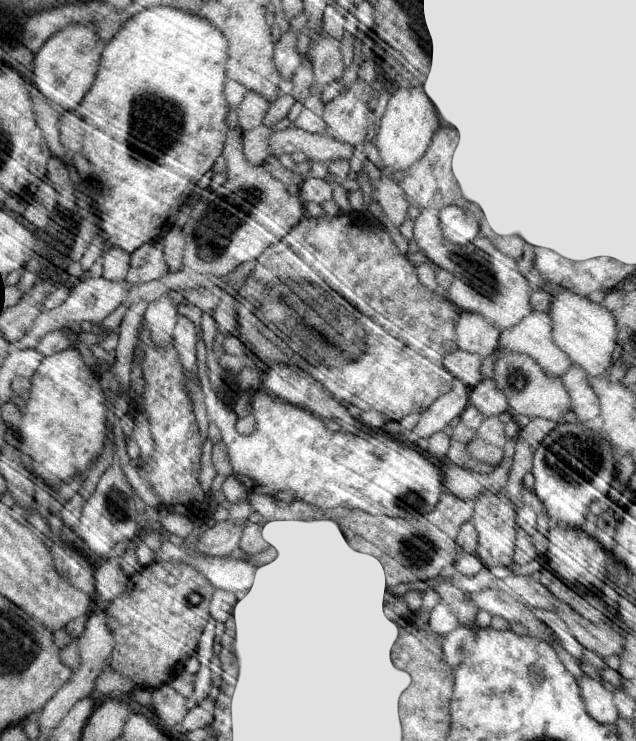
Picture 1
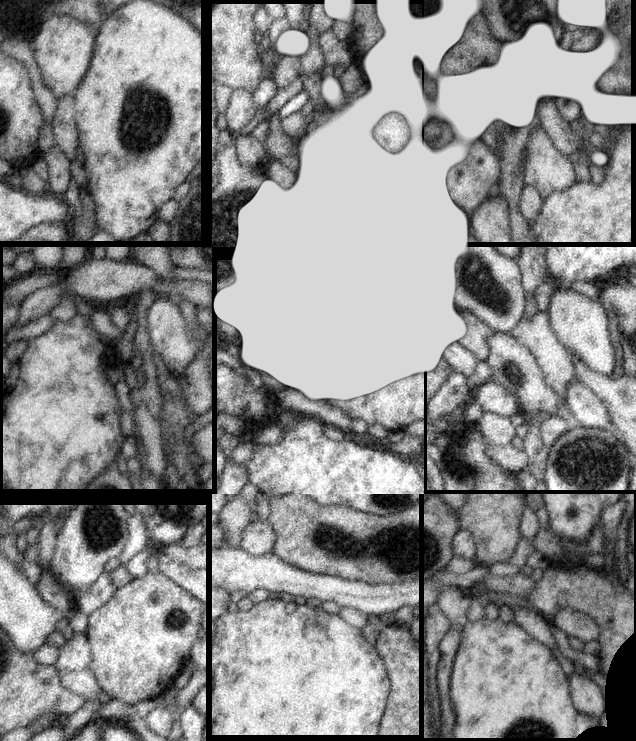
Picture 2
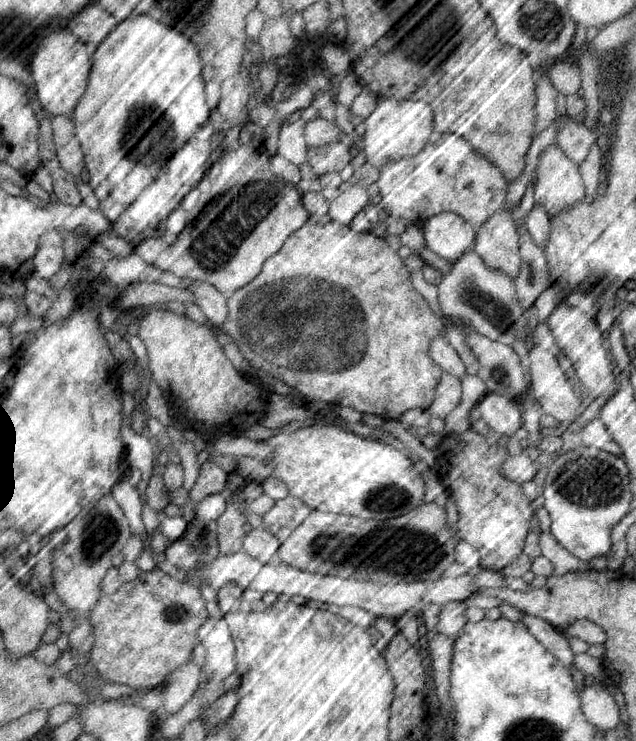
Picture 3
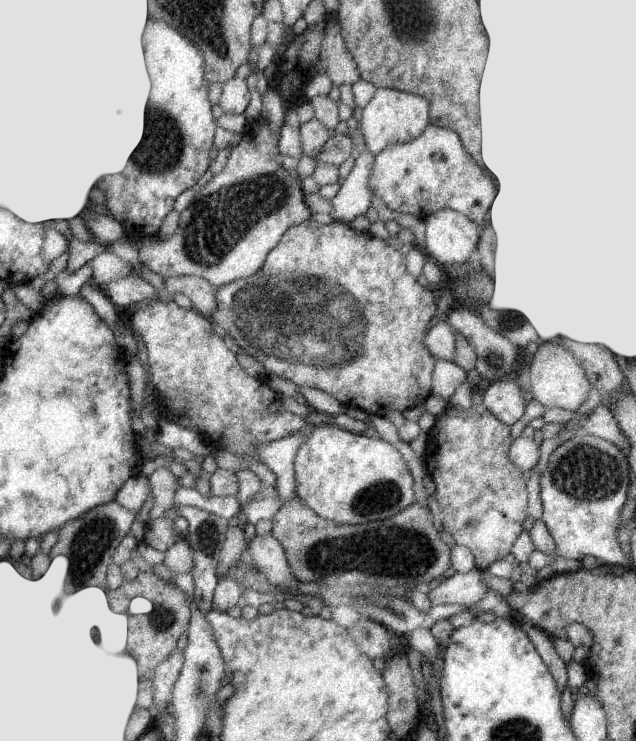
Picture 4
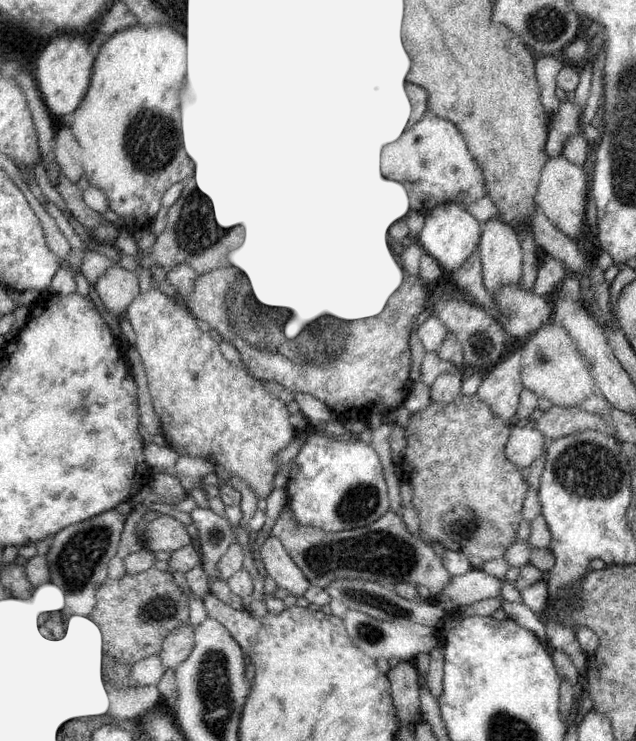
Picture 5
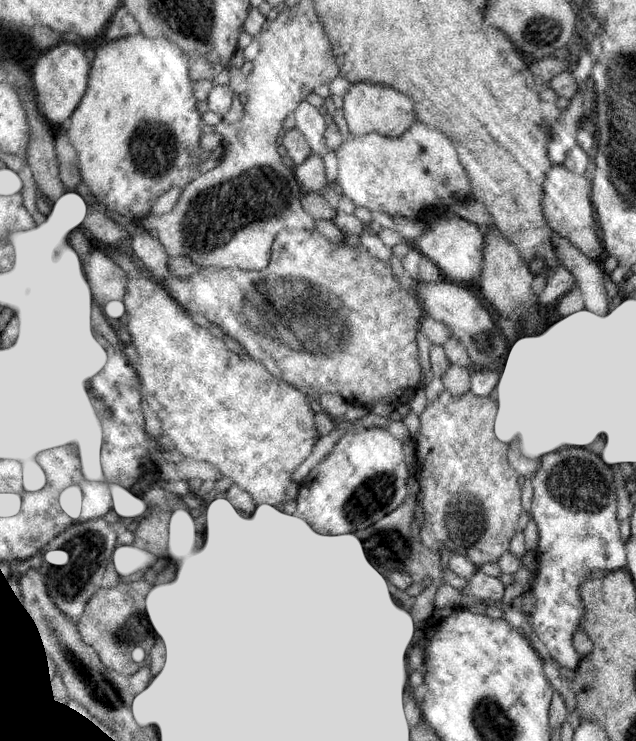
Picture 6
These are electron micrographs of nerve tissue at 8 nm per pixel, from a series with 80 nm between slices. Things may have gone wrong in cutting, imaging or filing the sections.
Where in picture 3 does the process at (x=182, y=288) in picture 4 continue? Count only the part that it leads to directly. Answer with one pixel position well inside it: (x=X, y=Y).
(x=216, y=305)

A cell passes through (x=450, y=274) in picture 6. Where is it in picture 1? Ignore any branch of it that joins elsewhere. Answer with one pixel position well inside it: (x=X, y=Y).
(x=461, y=226)

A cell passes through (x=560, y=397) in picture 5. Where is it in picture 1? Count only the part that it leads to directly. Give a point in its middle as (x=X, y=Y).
(x=531, y=336)

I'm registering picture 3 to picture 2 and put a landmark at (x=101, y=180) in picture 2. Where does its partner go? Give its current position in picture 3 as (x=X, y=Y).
(x=109, y=189)

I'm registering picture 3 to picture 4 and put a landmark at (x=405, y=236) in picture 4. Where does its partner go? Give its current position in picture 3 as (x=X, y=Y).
(x=401, y=239)

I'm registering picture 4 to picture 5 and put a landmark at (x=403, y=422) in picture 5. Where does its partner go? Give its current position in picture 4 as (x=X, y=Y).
(x=419, y=418)

